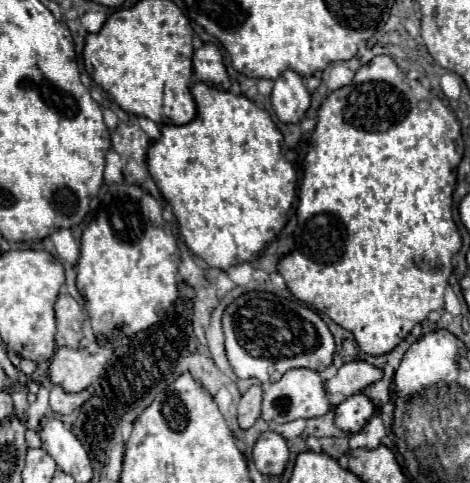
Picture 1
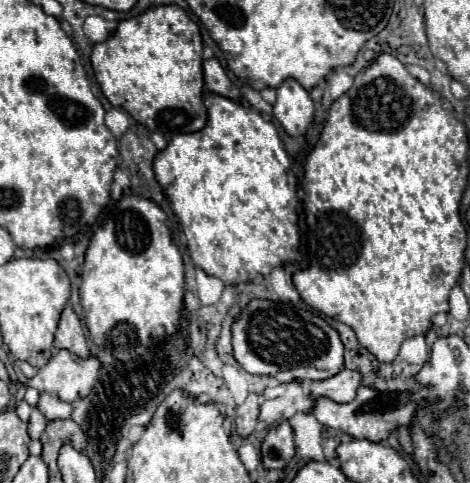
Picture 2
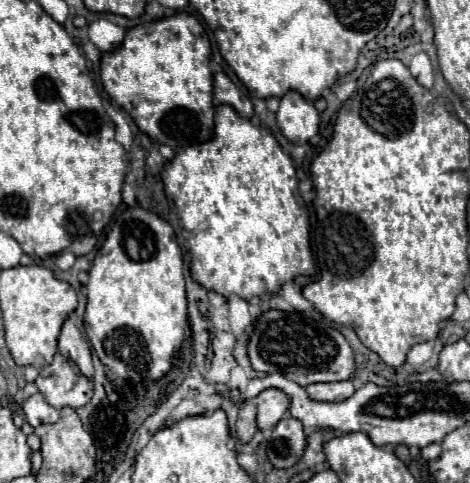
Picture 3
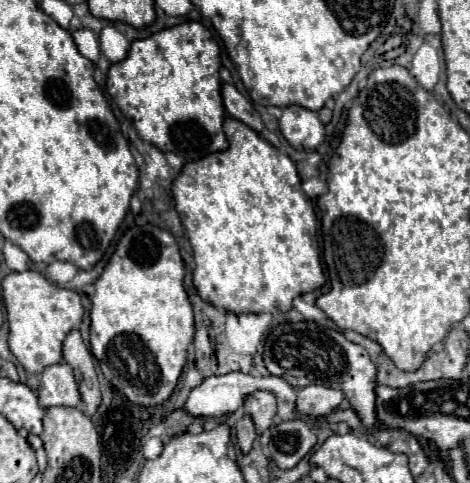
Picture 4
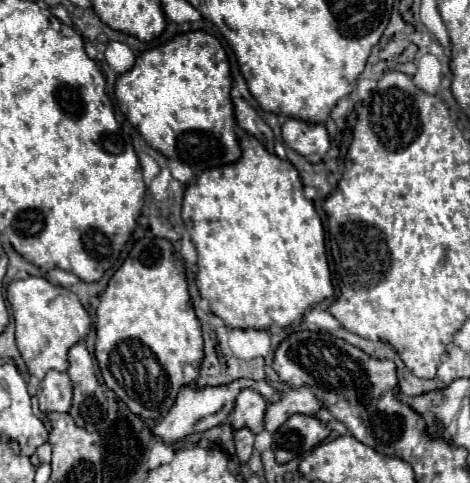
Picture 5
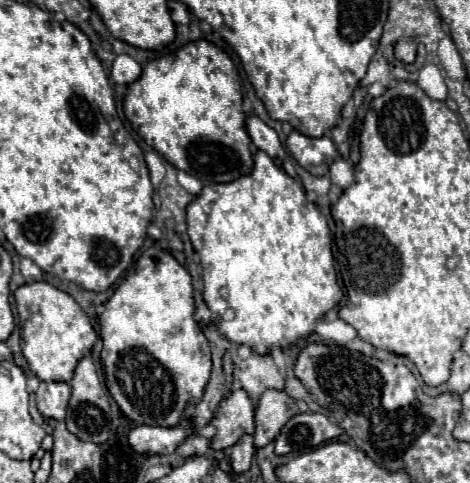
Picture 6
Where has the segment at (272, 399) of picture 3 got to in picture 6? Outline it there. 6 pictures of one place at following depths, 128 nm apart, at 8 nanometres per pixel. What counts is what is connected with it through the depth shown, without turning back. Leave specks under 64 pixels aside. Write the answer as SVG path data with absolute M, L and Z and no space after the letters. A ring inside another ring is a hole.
M244 390L232 392L232 396L220 400L210 424L216 428L210 446L214 450L226 450L244 434L254 434L254 402Z

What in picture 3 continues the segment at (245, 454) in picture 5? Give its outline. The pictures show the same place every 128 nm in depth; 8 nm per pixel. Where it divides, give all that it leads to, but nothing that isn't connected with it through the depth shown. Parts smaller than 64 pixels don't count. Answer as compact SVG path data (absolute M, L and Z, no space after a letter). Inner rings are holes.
M244 402L240 406L240 414L236 420L236 434L242 444L250 442L254 432L256 432L256 404L254 402Z

